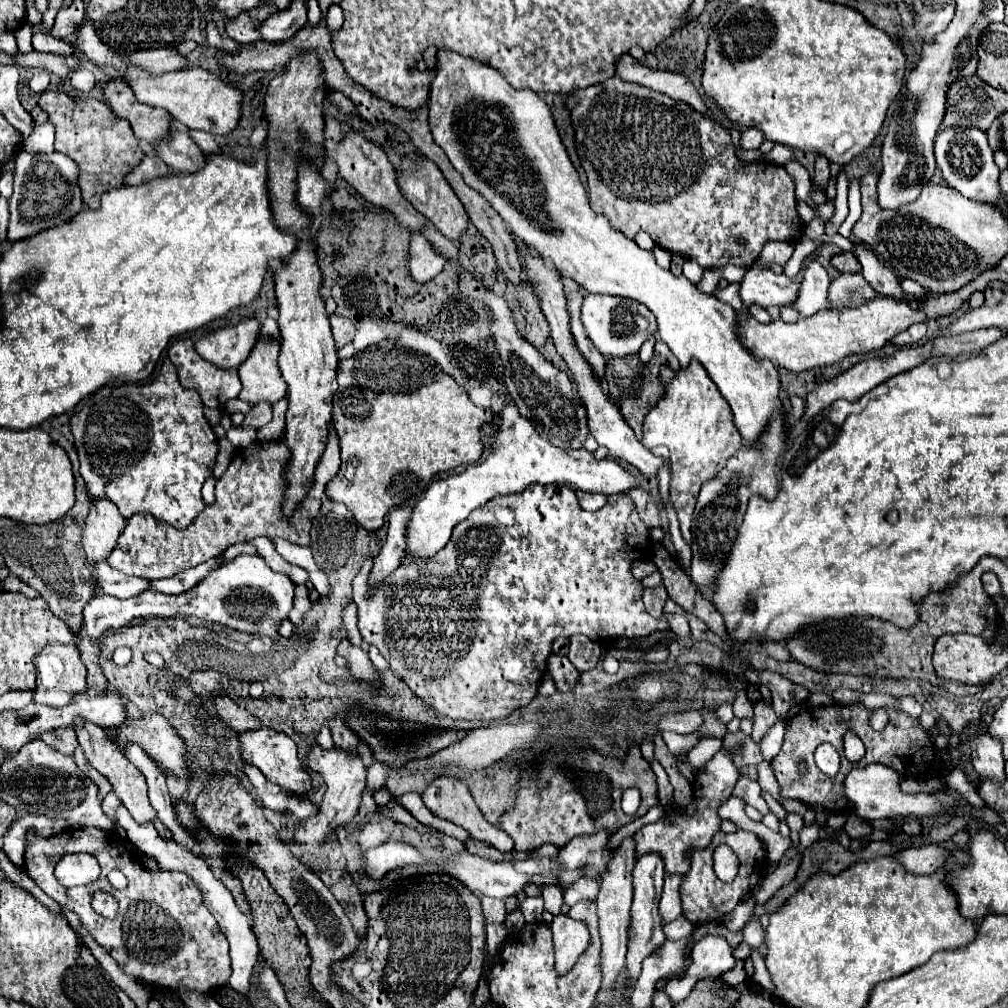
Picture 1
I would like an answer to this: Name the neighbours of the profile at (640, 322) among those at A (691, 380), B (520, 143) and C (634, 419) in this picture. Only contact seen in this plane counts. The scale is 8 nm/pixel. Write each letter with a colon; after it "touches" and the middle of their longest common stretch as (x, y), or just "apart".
A: apart
B: touches (634, 300)
C: touches (621, 357)

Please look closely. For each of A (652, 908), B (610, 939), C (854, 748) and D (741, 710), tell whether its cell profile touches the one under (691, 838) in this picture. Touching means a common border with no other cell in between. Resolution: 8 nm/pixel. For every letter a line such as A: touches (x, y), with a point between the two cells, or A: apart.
A: touches (660, 856)
B: touches (635, 845)
C: apart
D: apart

